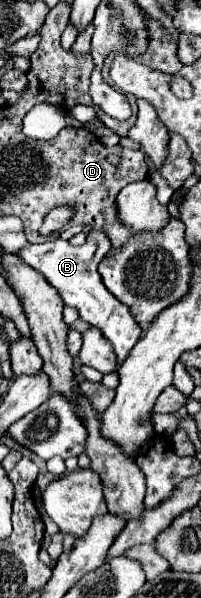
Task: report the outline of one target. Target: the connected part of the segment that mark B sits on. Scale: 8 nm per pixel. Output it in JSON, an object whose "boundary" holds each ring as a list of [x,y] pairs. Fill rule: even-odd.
{"boundary":[[[90,230],[86,236],[86,242],[82,246],[72,246],[66,240],[50,240],[44,244],[28,244],[20,250],[20,258],[38,270],[62,296],[66,306],[74,306],[80,312],[80,318],[88,324],[96,326],[104,338],[112,344],[114,354],[118,358],[118,366],[124,362],[124,358],[130,354],[132,346],[142,336],[140,324],[132,318],[130,310],[118,302],[108,290],[102,286],[102,278],[98,274],[98,264],[102,258],[112,250],[112,244],[106,238],[106,232],[102,230]]]}

